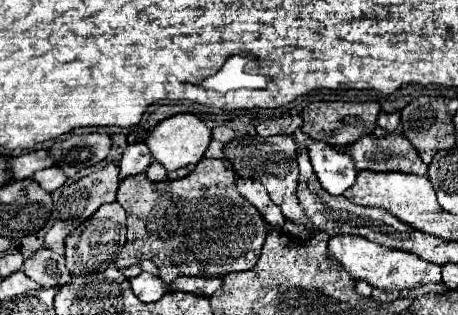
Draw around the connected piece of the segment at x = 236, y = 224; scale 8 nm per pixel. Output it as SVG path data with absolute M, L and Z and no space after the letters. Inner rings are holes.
M203 158L195 170L181 180L151 182L145 174L125 178L117 192L117 202L127 212L127 242L119 252L115 266L125 268L141 260L151 260L159 268L159 278L163 282L173 282L179 276L203 276L221 278L231 272L251 270L261 256L261 248L269 234L269 224L259 214L259 210L239 194L237 174L231 162Z

